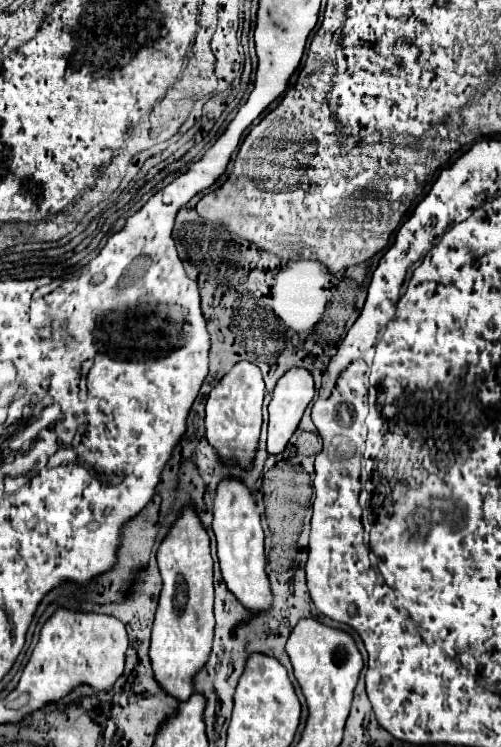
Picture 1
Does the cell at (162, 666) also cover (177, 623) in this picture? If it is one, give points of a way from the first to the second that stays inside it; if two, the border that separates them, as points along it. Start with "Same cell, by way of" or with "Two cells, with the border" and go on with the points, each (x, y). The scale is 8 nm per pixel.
Same cell, by way of (166, 645)

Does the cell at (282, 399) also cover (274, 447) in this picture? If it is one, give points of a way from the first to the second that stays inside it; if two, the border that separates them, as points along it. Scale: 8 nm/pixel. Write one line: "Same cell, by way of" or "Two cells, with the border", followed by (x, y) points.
Same cell, by way of (280, 423)

